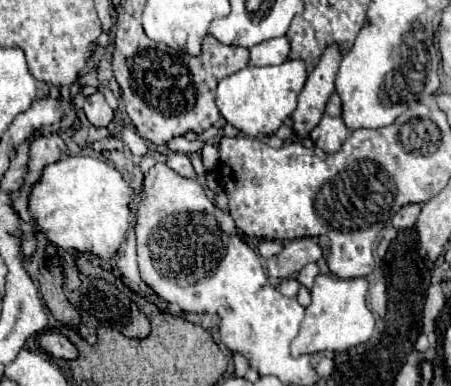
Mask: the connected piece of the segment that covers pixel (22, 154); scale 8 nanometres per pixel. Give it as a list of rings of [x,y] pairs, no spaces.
[[[31,140],[17,148],[17,156],[11,160],[9,170],[1,178],[1,190],[9,192],[9,194],[15,194],[15,192],[21,190],[25,168],[27,168],[27,162],[29,162],[29,144],[31,144]]]

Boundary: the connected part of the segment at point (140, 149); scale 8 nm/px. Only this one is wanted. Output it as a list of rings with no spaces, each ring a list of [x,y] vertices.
[[[123,128],[123,130],[121,130],[121,138],[123,138],[123,142],[129,146],[129,150],[131,150],[133,154],[143,156],[143,154],[147,154],[147,152],[149,152],[147,142],[145,142],[145,140],[141,140],[141,136],[137,136],[133,130]]]

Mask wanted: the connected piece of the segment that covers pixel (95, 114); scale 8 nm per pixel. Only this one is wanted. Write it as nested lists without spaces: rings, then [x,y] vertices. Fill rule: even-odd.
[[[95,92],[85,100],[85,116],[93,126],[107,126],[113,120],[113,108],[107,104],[101,92]]]

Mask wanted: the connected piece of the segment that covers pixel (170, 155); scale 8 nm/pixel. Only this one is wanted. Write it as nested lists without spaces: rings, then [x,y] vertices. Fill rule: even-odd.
[[[167,152],[167,164],[169,164],[169,168],[173,168],[177,174],[181,174],[185,178],[191,178],[191,180],[199,178],[197,172],[191,166],[191,160],[181,152],[177,152],[177,154],[175,152]]]

